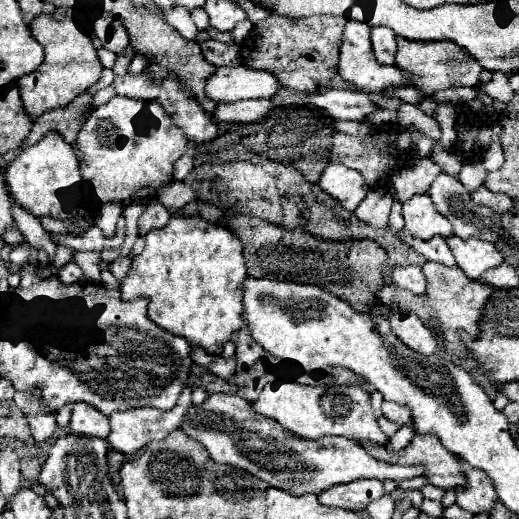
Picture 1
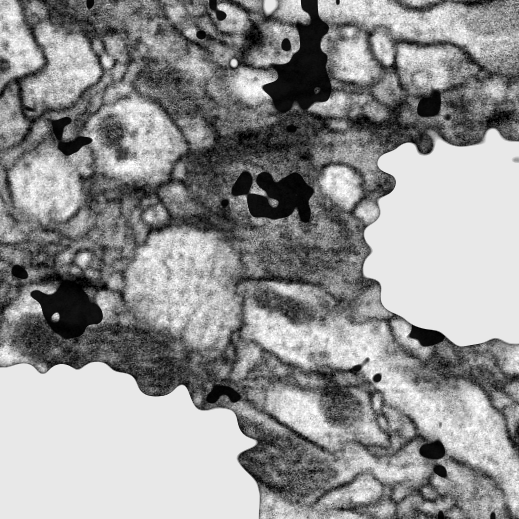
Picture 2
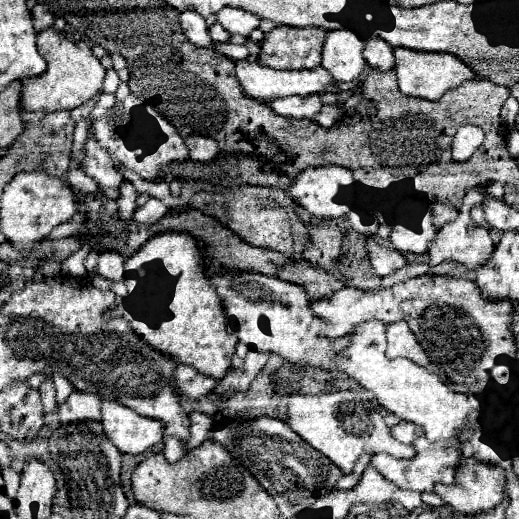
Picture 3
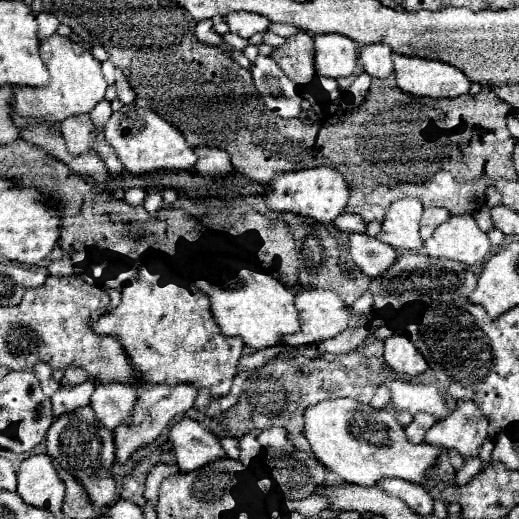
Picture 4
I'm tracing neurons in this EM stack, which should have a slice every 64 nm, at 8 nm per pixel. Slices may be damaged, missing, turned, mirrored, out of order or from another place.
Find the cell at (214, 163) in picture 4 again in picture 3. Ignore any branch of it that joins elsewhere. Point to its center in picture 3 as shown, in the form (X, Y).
(203, 149)

